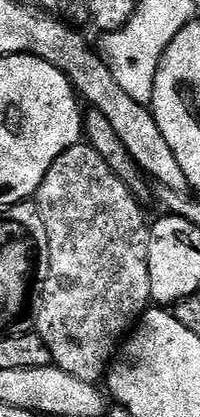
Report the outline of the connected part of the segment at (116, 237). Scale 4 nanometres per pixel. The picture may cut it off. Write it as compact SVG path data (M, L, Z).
M81 142L75 144L70 150L66 150L50 166L46 178L42 178L42 186L34 197L36 208L42 218L42 226L46 226L46 242L48 243L48 272L44 275L42 287L39 289L40 297L34 300L34 317L36 324L34 330L46 342L46 346L52 355L52 364L55 367L66 370L66 374L74 374L74 378L82 378L82 382L90 382L99 385L105 379L106 373L122 343L122 341L131 333L134 325L140 317L148 311L152 295L150 294L150 270L148 269L148 230L149 221L144 221L144 212L141 201L132 195L127 186L106 166L102 154L98 150L91 148L88 143Z

